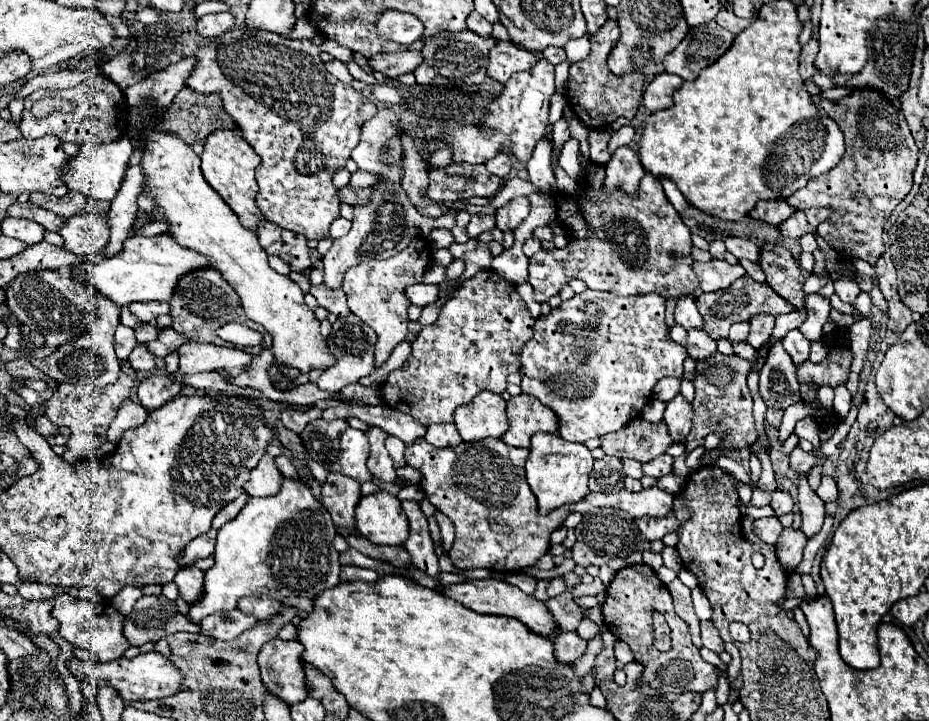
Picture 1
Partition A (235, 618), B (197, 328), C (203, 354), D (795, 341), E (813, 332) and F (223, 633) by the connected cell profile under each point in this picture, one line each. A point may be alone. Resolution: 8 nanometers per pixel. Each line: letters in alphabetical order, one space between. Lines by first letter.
A F
B
C
D
E

